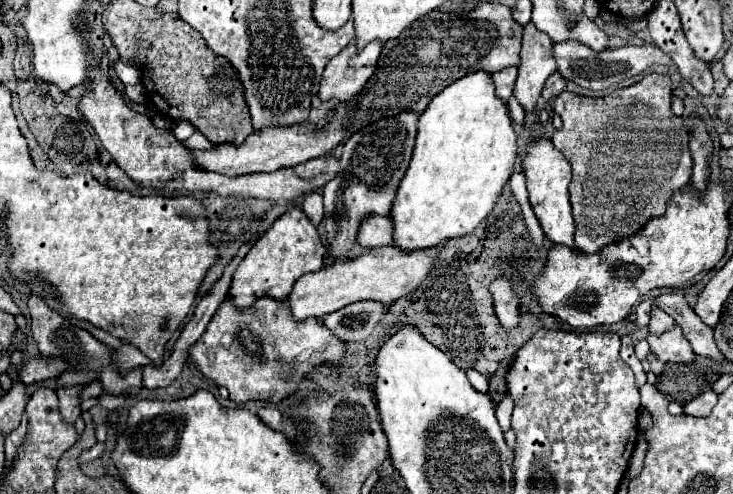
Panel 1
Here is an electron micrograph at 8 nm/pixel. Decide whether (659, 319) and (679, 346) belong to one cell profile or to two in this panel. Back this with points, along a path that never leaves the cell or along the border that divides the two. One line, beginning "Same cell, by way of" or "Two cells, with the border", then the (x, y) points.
Two cells, with the border (649, 333), (655, 335), (662, 335), (664, 334), (664, 332), (669, 332), (670, 330), (673, 330), (677, 325)

